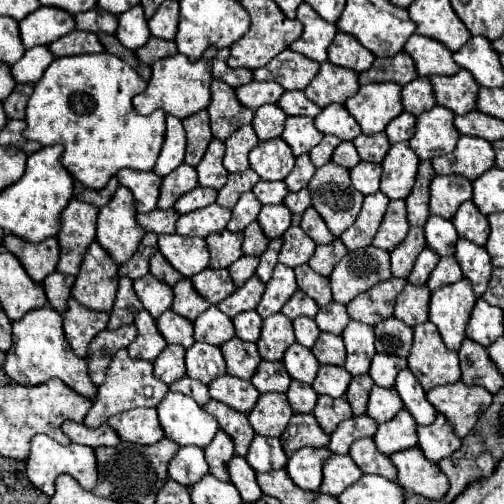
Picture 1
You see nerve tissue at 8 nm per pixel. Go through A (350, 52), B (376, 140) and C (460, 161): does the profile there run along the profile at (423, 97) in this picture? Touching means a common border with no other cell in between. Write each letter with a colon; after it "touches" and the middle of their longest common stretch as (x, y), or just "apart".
A: apart
B: apart
C: apart

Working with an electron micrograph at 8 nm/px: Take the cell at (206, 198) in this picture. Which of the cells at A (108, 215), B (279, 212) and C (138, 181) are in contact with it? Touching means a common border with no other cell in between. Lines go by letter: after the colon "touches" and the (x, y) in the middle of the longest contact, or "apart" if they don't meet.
A: apart
B: apart
C: apart

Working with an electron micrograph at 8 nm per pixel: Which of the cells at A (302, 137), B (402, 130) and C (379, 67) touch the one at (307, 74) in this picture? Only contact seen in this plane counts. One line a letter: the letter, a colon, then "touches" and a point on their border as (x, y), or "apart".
A: apart
B: apart
C: apart

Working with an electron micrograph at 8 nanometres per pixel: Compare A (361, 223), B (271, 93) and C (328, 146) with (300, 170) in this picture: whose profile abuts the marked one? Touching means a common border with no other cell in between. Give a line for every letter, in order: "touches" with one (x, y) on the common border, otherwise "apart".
A: apart
B: apart
C: touches (311, 160)

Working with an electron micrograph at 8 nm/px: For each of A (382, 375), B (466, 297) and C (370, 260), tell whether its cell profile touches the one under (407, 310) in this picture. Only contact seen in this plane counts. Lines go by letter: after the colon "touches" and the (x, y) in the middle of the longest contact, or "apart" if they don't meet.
A: apart
B: touches (429, 305)
C: apart

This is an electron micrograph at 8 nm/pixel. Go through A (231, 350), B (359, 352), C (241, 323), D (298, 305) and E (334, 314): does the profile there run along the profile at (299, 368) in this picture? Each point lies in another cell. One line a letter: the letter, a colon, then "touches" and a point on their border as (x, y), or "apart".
A: apart
B: apart
C: apart
D: apart
E: apart

